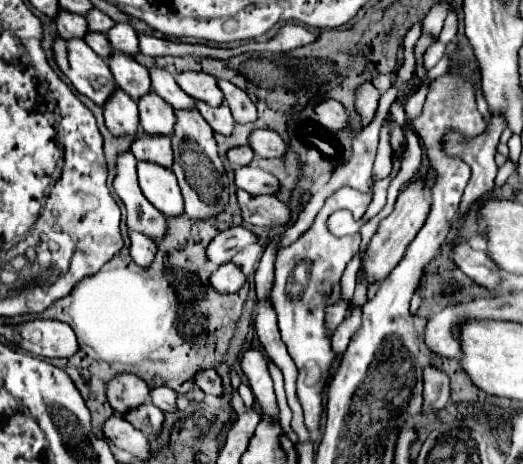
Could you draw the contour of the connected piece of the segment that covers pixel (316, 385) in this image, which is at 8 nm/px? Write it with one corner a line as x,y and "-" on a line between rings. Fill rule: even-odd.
354,188
336,190
316,214
314,224
306,230
294,244
280,250
276,256
276,284
272,286
272,308
278,316
278,328
282,334
282,342
286,344
296,368
298,368
298,396
304,408
304,418
308,428
320,428
322,416
322,390
328,380
328,372
332,362
336,360
336,352
330,346
330,338
326,334
326,306
338,302
340,298
340,276
348,262
354,258
360,246
358,238
336,238
328,232
326,220
332,212
346,208
352,212
354,220
360,220
366,212
372,196
362,194

